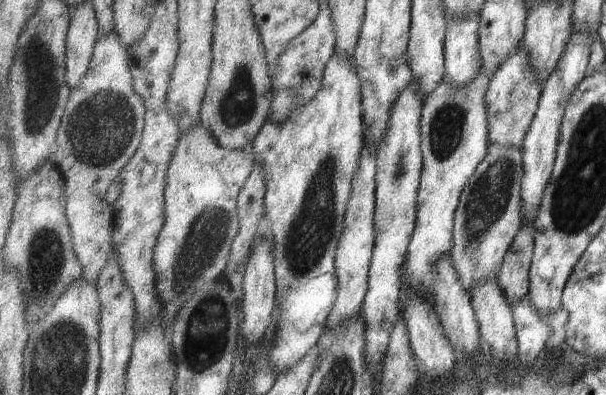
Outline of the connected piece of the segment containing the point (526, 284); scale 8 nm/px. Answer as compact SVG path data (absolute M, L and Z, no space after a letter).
M534 221L523 224L499 273L500 287L513 308L530 293L530 272L535 252Z

